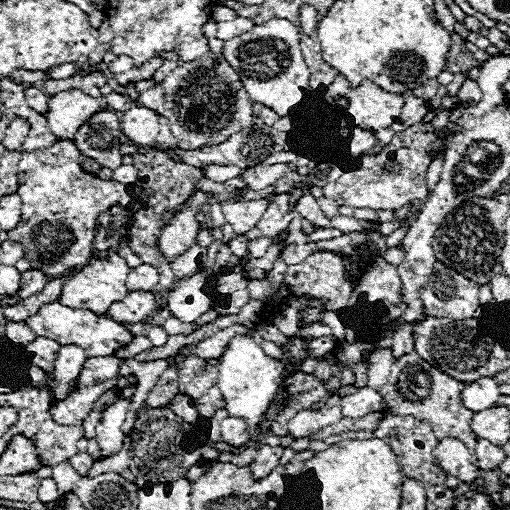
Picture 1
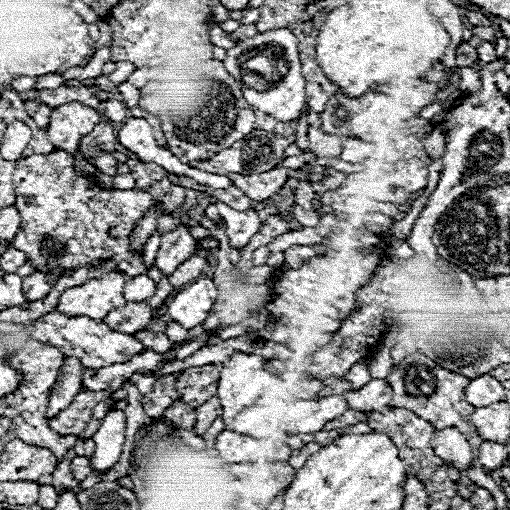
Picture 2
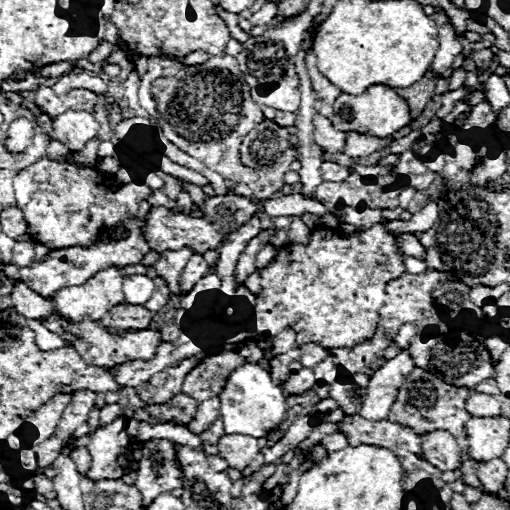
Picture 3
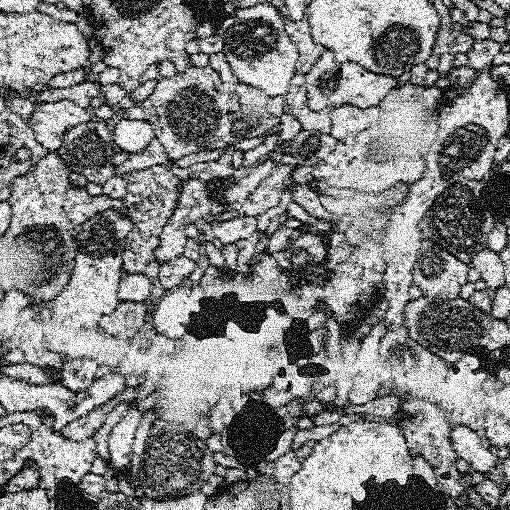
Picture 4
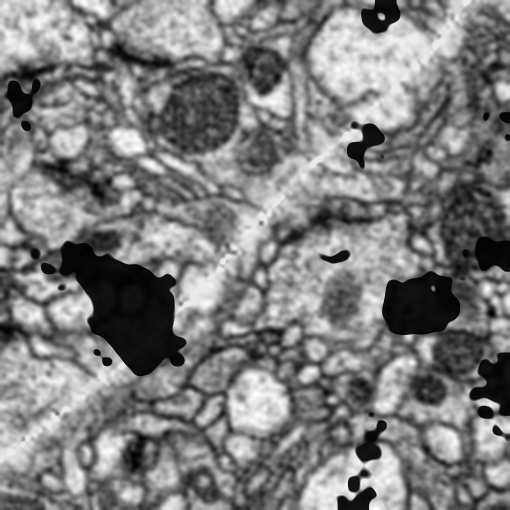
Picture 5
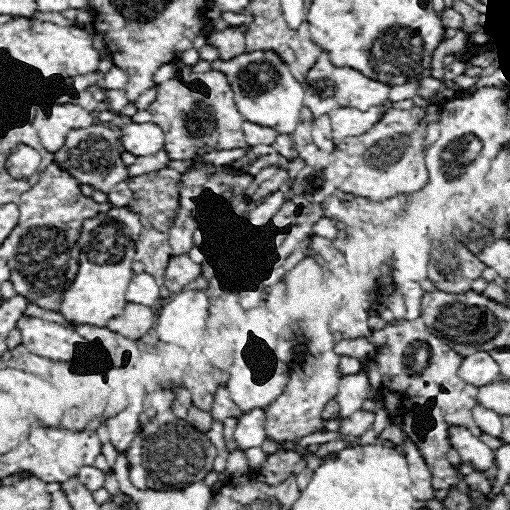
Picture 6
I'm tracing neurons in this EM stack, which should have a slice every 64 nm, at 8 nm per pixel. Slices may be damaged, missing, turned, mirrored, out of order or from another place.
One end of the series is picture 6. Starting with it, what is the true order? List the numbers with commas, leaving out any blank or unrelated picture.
6, 4, 1, 2, 3, 5

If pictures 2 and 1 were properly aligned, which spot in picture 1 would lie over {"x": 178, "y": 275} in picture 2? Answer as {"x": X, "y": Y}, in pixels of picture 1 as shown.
{"x": 180, "y": 268}

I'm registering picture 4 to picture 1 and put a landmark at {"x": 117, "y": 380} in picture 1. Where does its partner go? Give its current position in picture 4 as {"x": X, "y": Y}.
{"x": 129, "y": 398}

